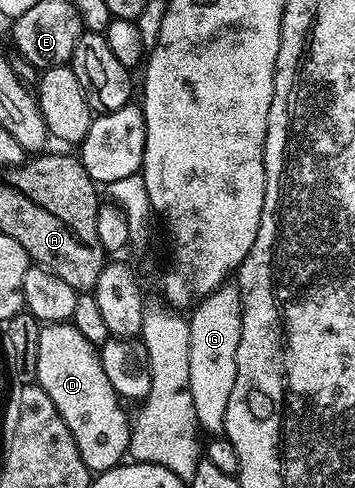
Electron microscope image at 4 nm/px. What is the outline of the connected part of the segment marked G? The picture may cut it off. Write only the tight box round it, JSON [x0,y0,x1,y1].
[188,285,242,437]

